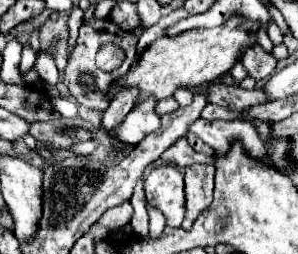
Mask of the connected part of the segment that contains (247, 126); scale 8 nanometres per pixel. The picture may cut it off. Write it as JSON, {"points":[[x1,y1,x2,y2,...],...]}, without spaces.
{"points":[[198,119,190,125,190,133,198,135,204,143,208,143,218,155,226,155,232,147,232,143,242,143,244,151,248,151,248,155,252,155,254,159,274,165,266,153,270,151,270,147,260,139,260,135,254,127,252,121,206,121,206,119]]}

